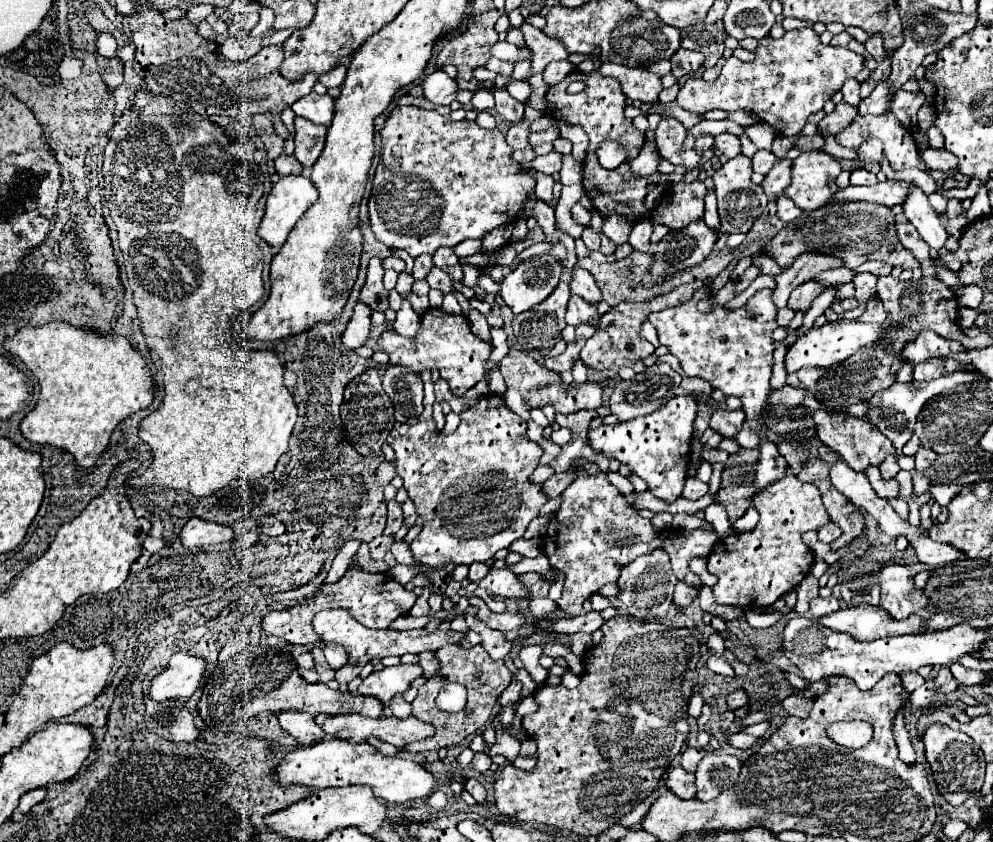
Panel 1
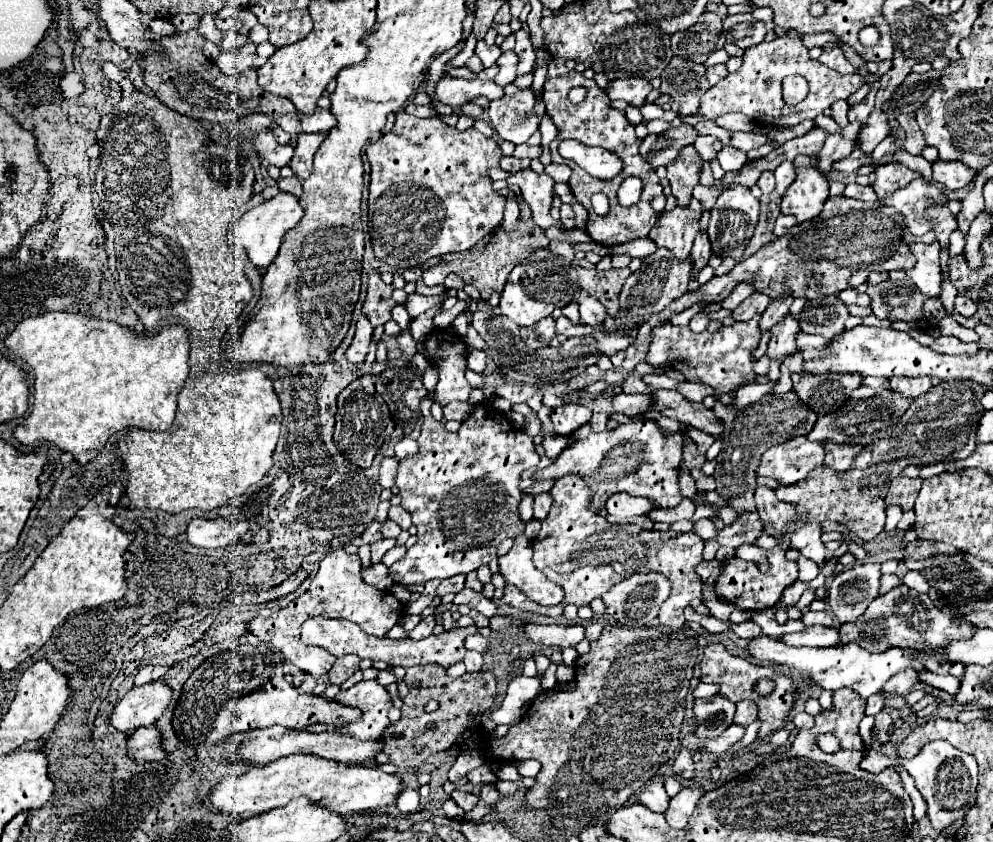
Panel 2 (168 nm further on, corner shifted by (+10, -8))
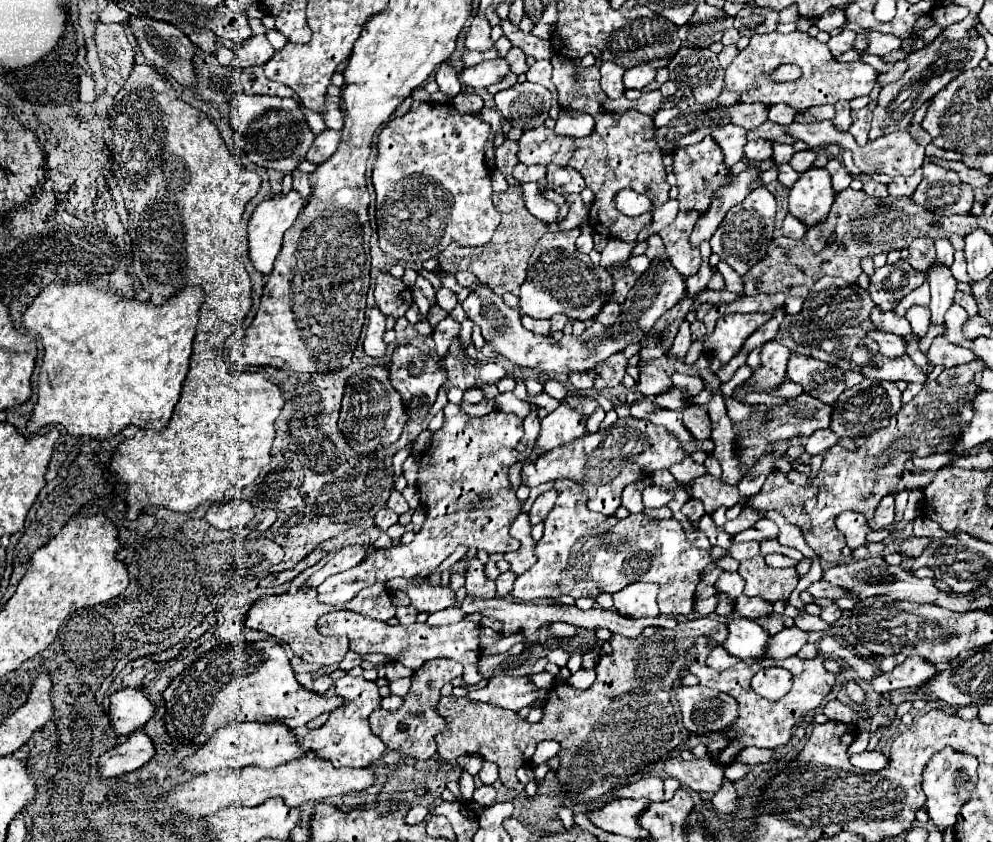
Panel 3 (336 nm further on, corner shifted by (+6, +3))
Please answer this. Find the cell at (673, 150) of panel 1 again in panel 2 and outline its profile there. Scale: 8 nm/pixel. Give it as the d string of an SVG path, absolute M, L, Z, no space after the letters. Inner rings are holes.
M684 146L684 150L680 150L678 158L666 166L668 182L672 188L672 194L678 200L678 206L688 206L688 202L692 198L692 190L700 178L698 176L700 168L702 168L702 158L696 154L696 150L692 146Z

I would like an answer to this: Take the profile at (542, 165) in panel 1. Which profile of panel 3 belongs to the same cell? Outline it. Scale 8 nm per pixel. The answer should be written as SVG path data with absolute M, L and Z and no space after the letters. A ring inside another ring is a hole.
M518 163L514 167L514 179L518 183L526 183L526 181L540 181L546 177L546 167L544 165L522 165Z

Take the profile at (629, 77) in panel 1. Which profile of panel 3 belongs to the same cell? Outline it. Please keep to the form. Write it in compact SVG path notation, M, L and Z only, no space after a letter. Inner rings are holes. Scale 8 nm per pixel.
M638 65L624 73L626 89L644 89L656 75L656 69L650 65Z

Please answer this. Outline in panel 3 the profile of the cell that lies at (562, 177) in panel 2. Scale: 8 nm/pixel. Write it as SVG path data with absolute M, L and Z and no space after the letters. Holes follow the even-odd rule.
M544 125L524 131L518 145L518 161L530 165L566 165L574 153L574 137L562 137Z

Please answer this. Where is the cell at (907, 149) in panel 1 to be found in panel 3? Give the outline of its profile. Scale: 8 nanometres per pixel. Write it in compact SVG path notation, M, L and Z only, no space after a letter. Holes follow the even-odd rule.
M918 169L912 177L894 177L892 183L888 185L888 191L892 197L912 197L920 181L922 181L922 171Z

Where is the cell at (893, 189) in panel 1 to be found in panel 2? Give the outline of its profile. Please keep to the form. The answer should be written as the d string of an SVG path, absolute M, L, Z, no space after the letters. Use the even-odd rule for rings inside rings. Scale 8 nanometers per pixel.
M912 180L908 186L904 186L904 190L896 190L896 194L888 196L888 198L878 198L880 204L890 206L894 210L898 210L898 214L904 216L904 224L906 228L914 234L914 236L924 236L926 232L934 232L938 242L944 246L949 242L952 230L956 228L956 218L954 214L950 214L950 210L946 208L946 196L940 188L936 188L934 184L926 182L926 180Z

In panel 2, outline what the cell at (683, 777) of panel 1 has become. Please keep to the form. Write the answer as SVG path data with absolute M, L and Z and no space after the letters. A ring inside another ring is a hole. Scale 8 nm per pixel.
M660 780L650 782L640 794L640 804L648 806L650 810L656 810L656 812L664 812L668 808L668 802L670 802L670 796L666 794L664 784Z

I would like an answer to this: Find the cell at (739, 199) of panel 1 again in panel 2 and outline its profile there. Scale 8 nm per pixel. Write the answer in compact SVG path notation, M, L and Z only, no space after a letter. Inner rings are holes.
M746 186L726 188L718 196L716 206L712 208L710 224L708 224L708 230L706 230L708 236L710 236L710 242L712 242L712 252L720 254L722 258L730 256L730 258L734 258L738 262L744 248L746 248L746 242L754 234L754 226L758 222L758 212L760 212L760 204L758 204L758 198L754 198L750 194L750 188L746 188Z

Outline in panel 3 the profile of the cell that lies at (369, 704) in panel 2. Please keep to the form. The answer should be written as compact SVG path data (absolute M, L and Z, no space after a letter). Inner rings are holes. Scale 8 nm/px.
M342 677L338 681L334 681L334 695L340 695L344 699L344 705L336 709L334 715L330 715L330 719L316 731L308 733L306 737L298 739L298 743L314 753L320 759L326 759L330 763L334 763L334 767L370 767L374 761L378 761L384 751L386 745L370 731L368 725L368 715L380 707L380 695L378 695L378 685L372 681L366 681L364 677Z

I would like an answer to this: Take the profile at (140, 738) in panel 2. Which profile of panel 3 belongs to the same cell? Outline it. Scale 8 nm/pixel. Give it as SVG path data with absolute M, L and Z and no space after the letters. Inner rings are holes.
M140 729L128 737L126 743L114 745L110 751L100 755L98 769L100 777L112 779L120 777L124 773L140 769L144 763L148 763L154 755L154 745L148 739L148 735Z

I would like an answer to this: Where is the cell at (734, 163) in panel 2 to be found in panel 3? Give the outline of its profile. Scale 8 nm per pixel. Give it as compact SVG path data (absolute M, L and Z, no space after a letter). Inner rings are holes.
M756 139L746 143L746 159L748 161L766 161L772 159L772 143L768 139Z

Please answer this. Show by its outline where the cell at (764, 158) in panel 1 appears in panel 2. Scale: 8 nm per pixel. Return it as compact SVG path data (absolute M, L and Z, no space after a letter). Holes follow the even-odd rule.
M764 170L764 174L760 174L756 186L764 192L764 194L770 194L774 190L774 174L770 170Z

